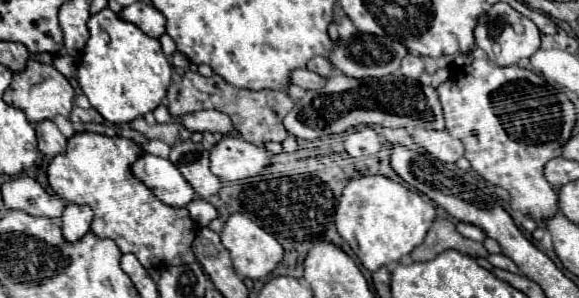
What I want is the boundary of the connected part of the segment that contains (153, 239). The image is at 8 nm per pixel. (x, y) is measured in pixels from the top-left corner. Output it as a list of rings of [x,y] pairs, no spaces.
[[[75,133],[63,155],[55,155],[49,163],[47,177],[53,191],[69,203],[89,205],[95,213],[91,231],[99,237],[113,239],[121,253],[135,253],[145,269],[193,263],[191,243],[197,225],[185,207],[163,205],[139,179],[131,173],[131,163],[141,149],[123,137],[105,137],[97,133]]]

